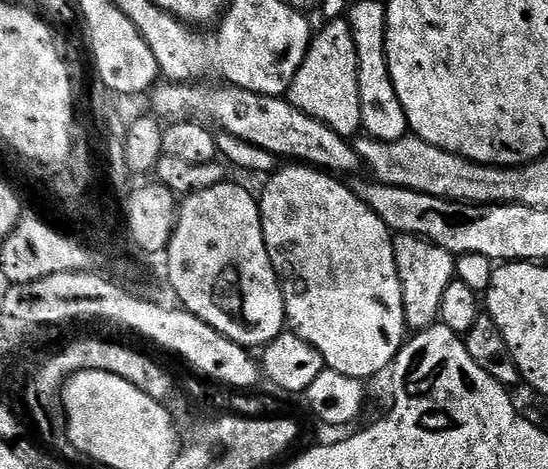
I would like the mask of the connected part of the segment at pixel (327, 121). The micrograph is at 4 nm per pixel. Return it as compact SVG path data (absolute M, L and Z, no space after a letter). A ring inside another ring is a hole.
M340 17L322 24L324 27L314 32L311 44L307 46L305 57L297 69L291 82L289 102L301 113L321 121L333 133L344 137L355 137L360 134L363 122L361 121L361 97L357 85L357 45L353 45L353 33L346 18Z

